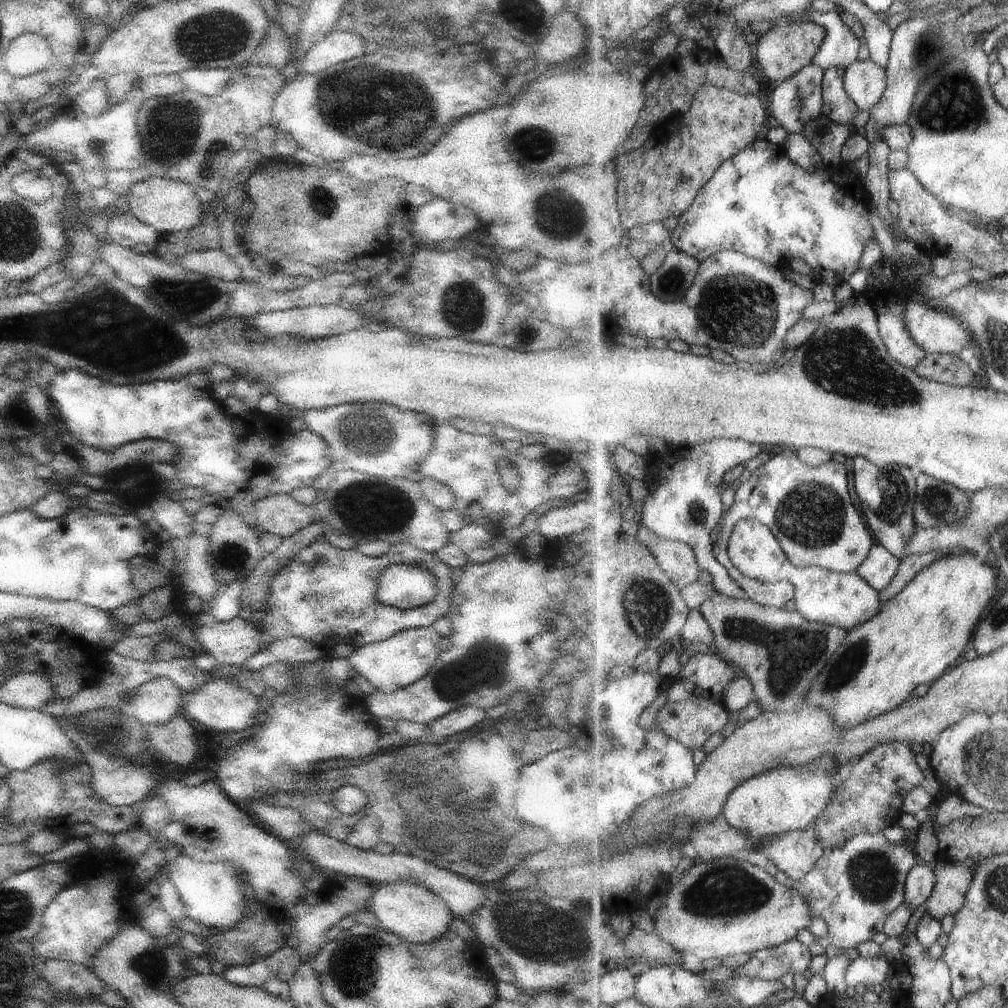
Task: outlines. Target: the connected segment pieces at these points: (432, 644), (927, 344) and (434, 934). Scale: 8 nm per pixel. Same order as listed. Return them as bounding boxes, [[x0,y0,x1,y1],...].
[[347,627,440,694],[906,300,975,354],[371,881,453,944]]

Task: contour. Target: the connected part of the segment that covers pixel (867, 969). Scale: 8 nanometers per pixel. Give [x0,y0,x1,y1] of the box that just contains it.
[845,957,892,990]

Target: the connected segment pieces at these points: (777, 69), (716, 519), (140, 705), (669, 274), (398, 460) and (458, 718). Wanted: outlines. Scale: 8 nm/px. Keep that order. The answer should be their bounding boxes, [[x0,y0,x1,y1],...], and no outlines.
[[757,20,828,83],[641,438,766,599],[128,677,183,726],[652,248,701,302],[299,403,432,479],[429,705,487,740]]

